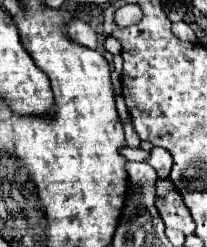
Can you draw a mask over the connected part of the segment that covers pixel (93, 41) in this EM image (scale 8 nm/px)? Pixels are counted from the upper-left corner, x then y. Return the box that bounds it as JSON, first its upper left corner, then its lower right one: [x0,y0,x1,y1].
[67,19,98,49]

